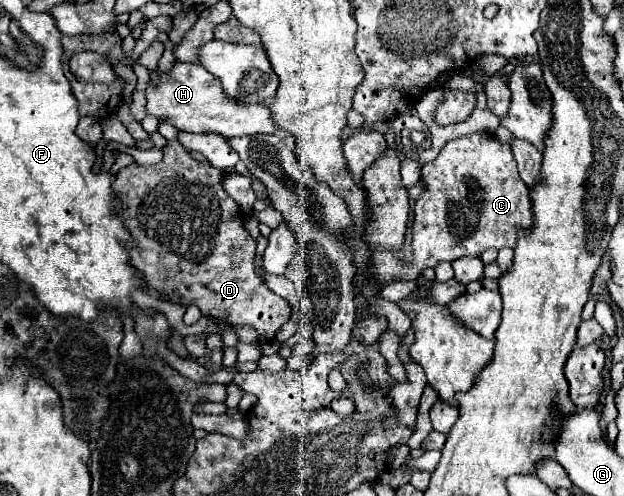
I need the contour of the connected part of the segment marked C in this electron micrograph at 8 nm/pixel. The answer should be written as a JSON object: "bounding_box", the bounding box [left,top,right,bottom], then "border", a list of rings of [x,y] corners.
{"bounding_box":[371,131,531,287],"border":[[[489,131],[447,141],[439,155],[421,167],[421,183],[425,191],[413,207],[413,257],[401,261],[383,257],[383,249],[375,249],[371,275],[379,279],[379,287],[395,279],[415,279],[423,269],[441,261],[451,263],[465,255],[481,255],[489,247],[515,247],[519,227],[531,227],[529,187],[519,177],[509,145],[499,143]]]}

